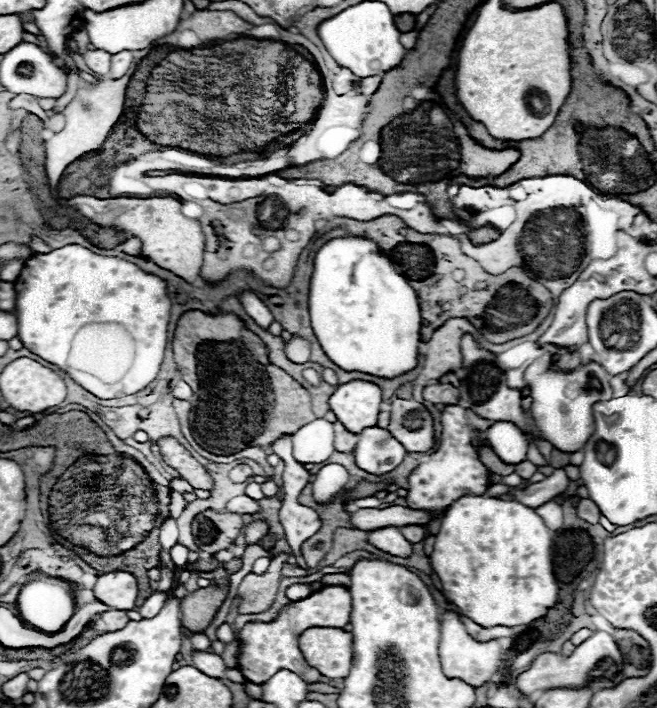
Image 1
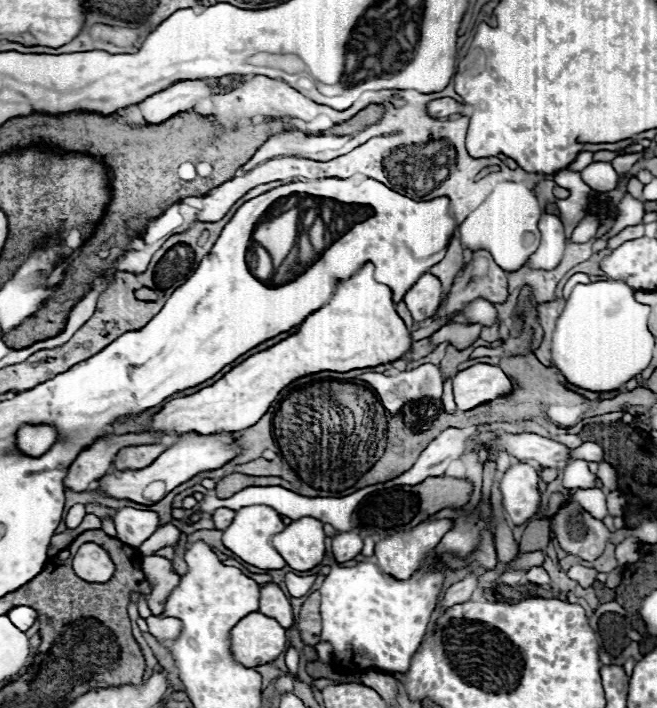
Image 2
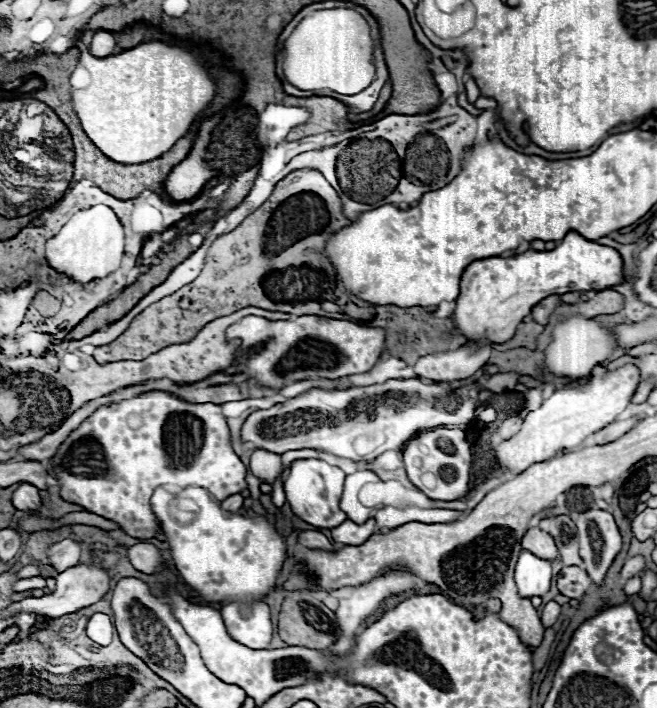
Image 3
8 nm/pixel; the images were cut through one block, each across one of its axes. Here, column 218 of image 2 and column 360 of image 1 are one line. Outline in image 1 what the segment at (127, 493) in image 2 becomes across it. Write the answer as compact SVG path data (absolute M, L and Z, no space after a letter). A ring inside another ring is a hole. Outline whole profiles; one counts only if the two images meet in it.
M378 426L364 428L354 448L356 464L370 474L388 474L402 462L404 454L404 446L388 430Z

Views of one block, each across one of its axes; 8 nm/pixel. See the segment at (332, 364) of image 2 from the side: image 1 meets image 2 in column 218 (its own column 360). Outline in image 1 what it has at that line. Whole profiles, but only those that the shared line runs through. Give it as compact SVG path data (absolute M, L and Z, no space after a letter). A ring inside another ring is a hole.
M352 380L340 384L330 396L328 404L348 432L360 434L364 428L376 426L382 404L382 390L374 382Z

